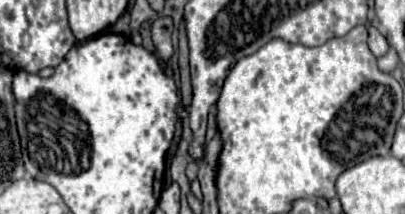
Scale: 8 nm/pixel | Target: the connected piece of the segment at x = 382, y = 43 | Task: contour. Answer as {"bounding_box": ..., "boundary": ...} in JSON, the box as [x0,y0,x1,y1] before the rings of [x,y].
{"bounding_box":[369,28,389,58],"boundary":[[[369,28],[369,48],[371,48],[371,52],[379,58],[379,56],[383,56],[385,52],[387,52],[387,48],[389,48],[389,44],[387,44],[387,40],[385,40],[385,36],[381,36],[379,34],[379,30],[377,28]]]}

